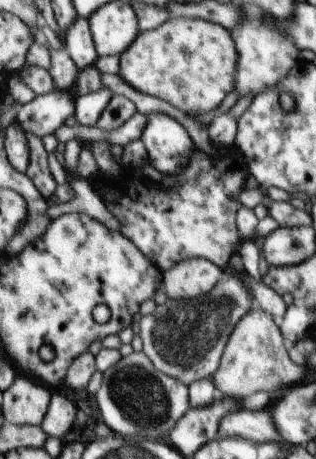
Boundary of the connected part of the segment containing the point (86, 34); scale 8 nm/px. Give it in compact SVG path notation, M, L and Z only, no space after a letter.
M78 16L75 22L65 31L64 44L63 47L80 72L94 66L100 58L93 42L88 19L85 17Z

